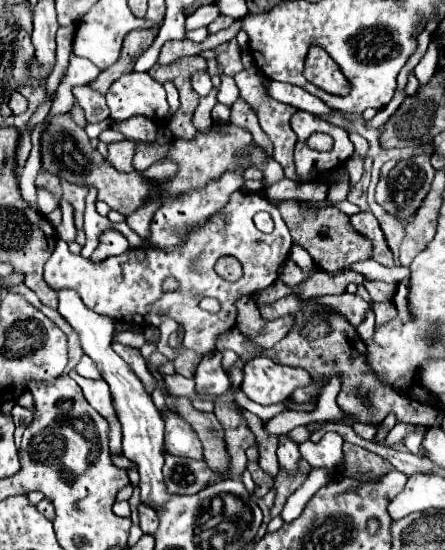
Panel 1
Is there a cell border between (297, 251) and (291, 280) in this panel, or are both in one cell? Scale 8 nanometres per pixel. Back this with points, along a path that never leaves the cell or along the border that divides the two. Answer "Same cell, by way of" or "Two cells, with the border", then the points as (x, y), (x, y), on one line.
Two cells, with the border (289, 259), (292, 259), (301, 269), (303, 269), (305, 273), (308, 273), (309, 275)

